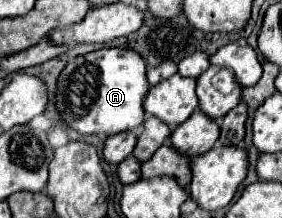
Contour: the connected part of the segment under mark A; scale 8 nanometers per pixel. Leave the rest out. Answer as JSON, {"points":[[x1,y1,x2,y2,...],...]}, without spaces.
{"points":[[103,47,99,51,71,59,57,79,55,107,59,119,79,135,115,135,131,131,143,123,143,97,149,91,145,61,131,49]]}

